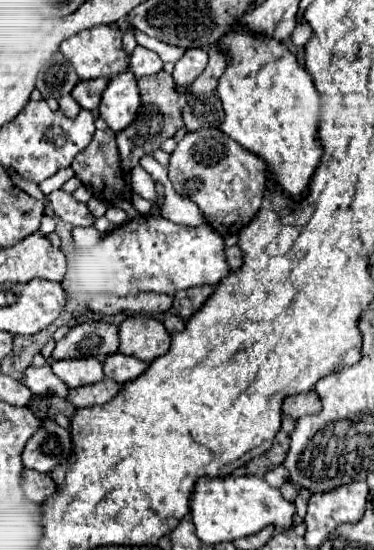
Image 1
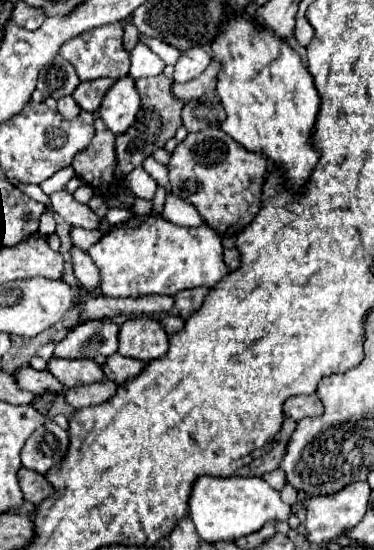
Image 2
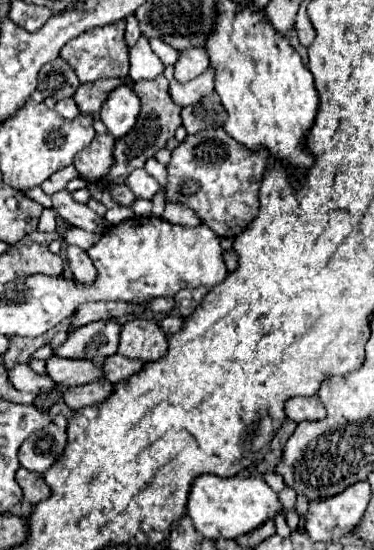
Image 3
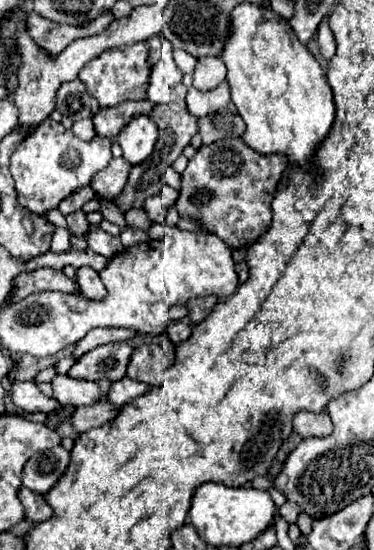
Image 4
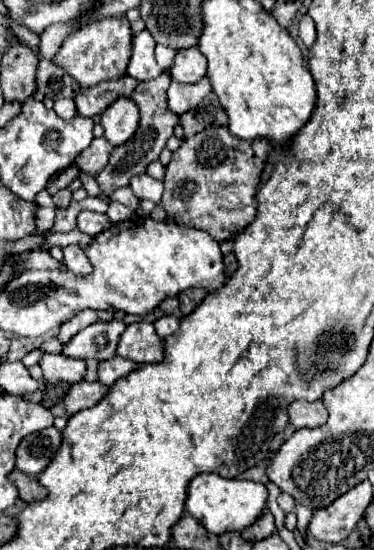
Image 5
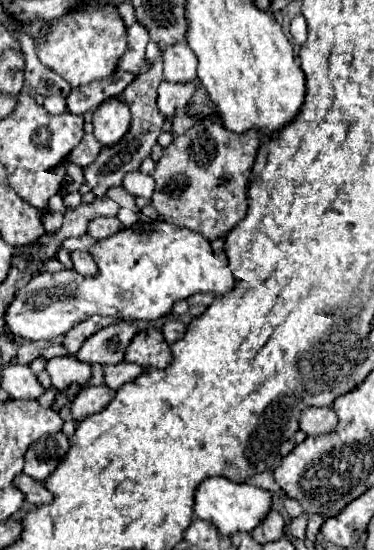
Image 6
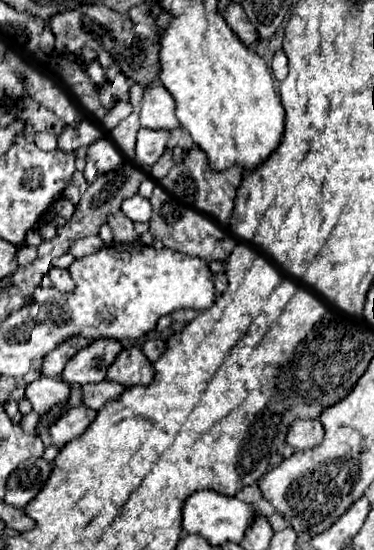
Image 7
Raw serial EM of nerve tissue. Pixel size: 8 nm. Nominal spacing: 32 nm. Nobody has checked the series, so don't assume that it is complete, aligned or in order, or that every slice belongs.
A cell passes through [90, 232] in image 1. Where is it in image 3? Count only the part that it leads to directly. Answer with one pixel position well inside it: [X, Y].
[84, 240]

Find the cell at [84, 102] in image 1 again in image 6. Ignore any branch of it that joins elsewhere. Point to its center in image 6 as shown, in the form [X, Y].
[89, 97]

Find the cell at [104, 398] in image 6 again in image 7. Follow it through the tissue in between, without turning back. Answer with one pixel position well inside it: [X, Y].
[76, 420]

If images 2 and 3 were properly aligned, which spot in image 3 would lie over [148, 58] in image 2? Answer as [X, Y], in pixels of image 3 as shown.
[148, 58]

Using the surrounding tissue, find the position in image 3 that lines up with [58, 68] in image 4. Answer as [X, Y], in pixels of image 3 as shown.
[38, 48]

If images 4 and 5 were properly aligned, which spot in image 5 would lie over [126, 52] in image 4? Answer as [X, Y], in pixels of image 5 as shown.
[105, 30]

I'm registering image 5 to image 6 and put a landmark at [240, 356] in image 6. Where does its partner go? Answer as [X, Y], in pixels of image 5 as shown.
[231, 352]

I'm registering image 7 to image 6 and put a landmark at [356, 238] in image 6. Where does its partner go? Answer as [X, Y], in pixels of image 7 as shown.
[336, 280]

